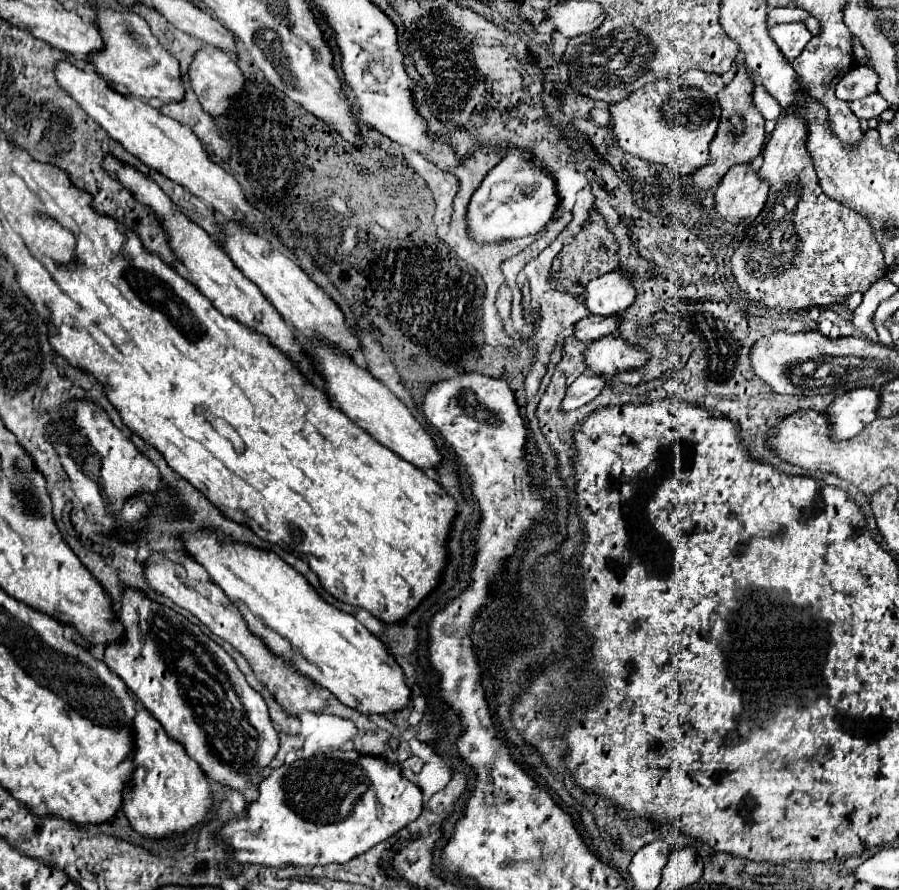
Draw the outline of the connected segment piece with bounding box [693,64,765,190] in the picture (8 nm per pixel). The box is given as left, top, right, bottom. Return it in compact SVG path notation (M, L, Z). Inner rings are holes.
M737 64L735 78L717 94L717 100L721 104L721 122L717 128L717 134L711 142L711 164L697 170L693 176L693 188L709 190L717 188L725 172L743 162L751 162L757 158L757 154L763 150L765 144L765 118L761 112L751 104L751 90L755 88L755 80L749 76L747 68L743 64Z

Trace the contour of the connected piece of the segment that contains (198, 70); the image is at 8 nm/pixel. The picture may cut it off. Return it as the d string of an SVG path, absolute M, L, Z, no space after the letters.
M203 46L203 50L195 56L193 64L189 66L189 78L191 78L193 92L197 94L203 110L209 112L215 118L223 116L223 114L227 114L231 110L233 100L243 92L243 86L247 84L243 72L231 60L231 56L225 54L223 50L213 48L213 46Z

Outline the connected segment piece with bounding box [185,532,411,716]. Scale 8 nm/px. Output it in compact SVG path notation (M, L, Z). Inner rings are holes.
M199 532L199 534L187 536L185 544L191 556L211 574L211 580L243 612L243 618L247 618L249 628L255 634L259 634L275 654L281 654L283 660L291 662L313 682L327 688L339 702L343 702L345 706L365 716L373 716L373 714L385 716L389 712L399 712L409 704L411 688L407 686L405 672L397 664L397 660L389 654L385 644L379 638L375 638L351 614L345 614L339 608L327 604L311 588L311 584L297 570L285 564L277 554L263 552L253 546L239 546L233 542L221 546L215 532Z

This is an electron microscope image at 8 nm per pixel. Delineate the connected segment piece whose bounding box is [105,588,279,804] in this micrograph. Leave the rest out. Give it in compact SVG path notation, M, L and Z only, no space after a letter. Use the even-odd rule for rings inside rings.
M125 590L117 616L125 626L125 640L123 644L111 644L105 648L105 664L109 670L127 684L143 708L161 722L163 730L183 744L189 758L199 764L209 780L239 792L247 804L255 802L261 774L279 750L279 734L271 724L261 694L247 684L231 656L207 634L203 634L197 624L163 604L151 602L139 590Z

